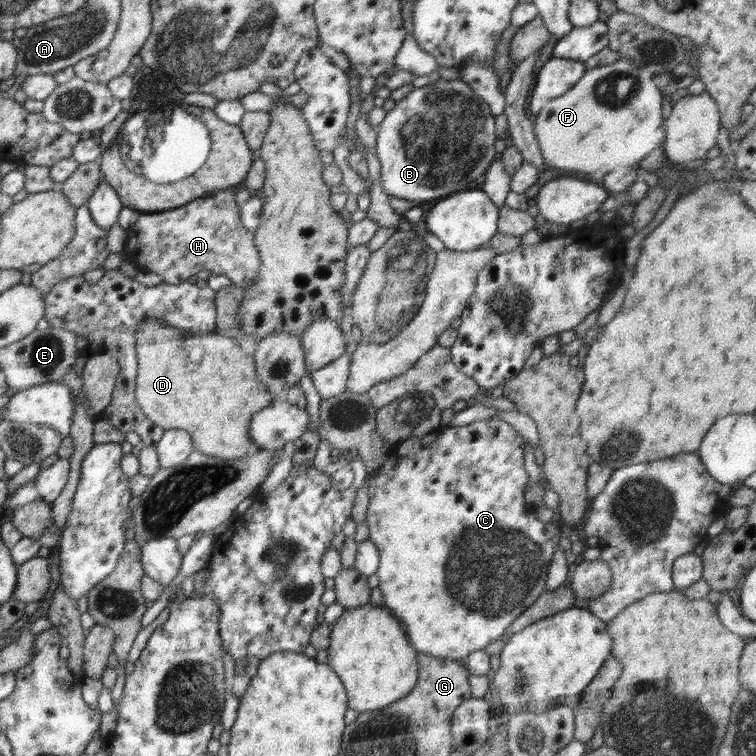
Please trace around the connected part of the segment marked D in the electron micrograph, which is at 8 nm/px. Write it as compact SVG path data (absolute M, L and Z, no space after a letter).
M158 319L141 320L134 338L138 357L136 378L136 401L142 413L164 431L181 429L192 437L193 447L202 454L223 459L237 459L261 450L250 440L250 420L259 410L265 409L276 399L256 377L253 356L246 355L240 347L240 338L235 333L191 335L190 338L174 336L174 327Z

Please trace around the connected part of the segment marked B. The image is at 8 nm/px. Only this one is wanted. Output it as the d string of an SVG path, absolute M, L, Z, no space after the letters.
M460 78L458 80L450 81L438 79L438 81L432 82L432 84L427 84L426 86L411 90L404 98L402 98L402 100L395 101L394 108L386 113L382 122L377 126L378 131L375 154L381 164L380 180L382 188L389 194L389 196L414 201L416 204L434 198L447 197L452 193L466 191L469 188L468 184L470 184L472 180L484 176L486 169L492 162L494 162L494 159L499 156L496 153L494 146L494 142L498 137L496 129L494 128L494 119L495 116L491 113L489 104L483 98L480 98L471 87L460 80Z

